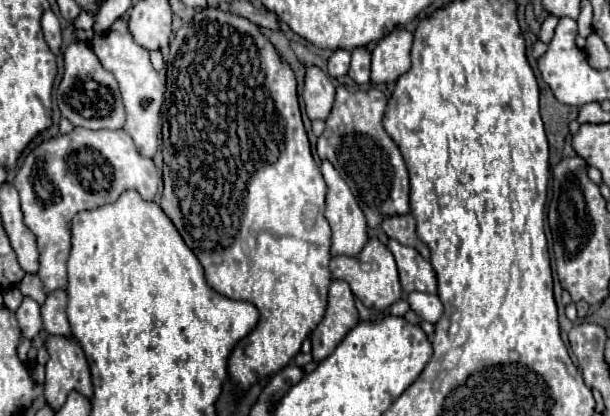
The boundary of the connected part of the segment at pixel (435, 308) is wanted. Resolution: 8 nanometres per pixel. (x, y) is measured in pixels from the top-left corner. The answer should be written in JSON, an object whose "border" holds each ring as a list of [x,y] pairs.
{"border":[[[411,292],[409,294],[409,306],[411,310],[421,316],[425,322],[431,322],[435,324],[441,314],[443,314],[443,304],[439,300],[437,294],[421,294],[421,292]]]}

